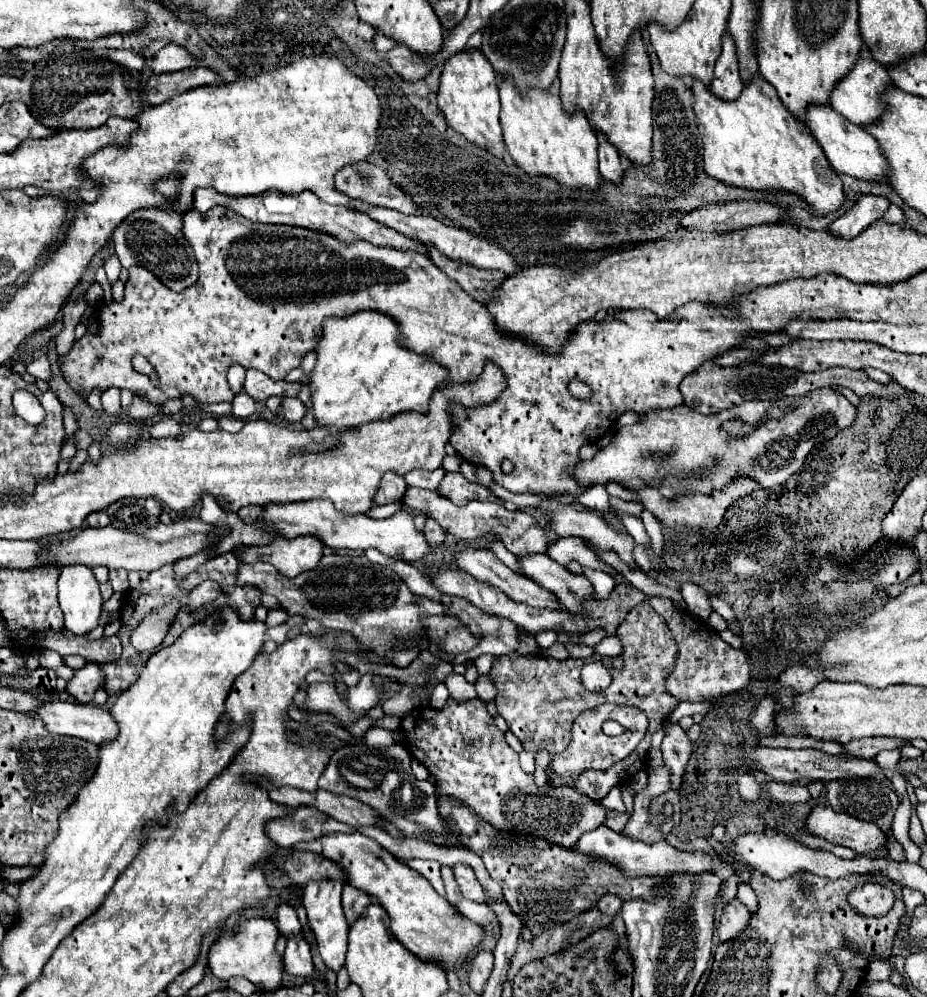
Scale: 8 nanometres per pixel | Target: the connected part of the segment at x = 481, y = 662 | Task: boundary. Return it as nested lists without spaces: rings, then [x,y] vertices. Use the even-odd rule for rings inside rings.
[[[484,654],[475,659],[475,665],[479,675],[487,675],[489,674],[493,663],[495,661],[495,656],[490,654]]]

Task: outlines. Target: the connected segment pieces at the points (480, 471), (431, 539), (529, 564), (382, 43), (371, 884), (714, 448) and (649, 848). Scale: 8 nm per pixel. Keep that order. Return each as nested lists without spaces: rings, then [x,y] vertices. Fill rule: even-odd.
[[[475,466],[475,478],[477,478],[477,484],[481,484],[483,488],[491,488],[495,484],[493,472],[487,470],[485,466]]]
[[[427,518],[423,536],[427,538],[427,542],[429,542],[431,546],[439,546],[439,544],[443,544],[443,540],[445,540],[445,534],[443,534],[441,526],[437,526],[437,522],[433,522],[433,518]]]
[[[529,554],[529,558],[517,558],[517,562],[525,576],[539,586],[545,586],[545,590],[553,590],[557,600],[569,612],[579,612],[581,602],[593,594],[593,588],[585,576],[569,574],[565,566],[557,564],[547,554]]]
[[[381,32],[375,34],[375,48],[377,48],[379,52],[389,52],[389,50],[393,50],[395,46],[399,46],[399,42],[395,44],[393,38],[385,38],[385,34],[381,34]]]
[[[327,834],[321,836],[323,856],[337,862],[347,876],[347,884],[367,892],[377,904],[381,904],[391,918],[391,932],[405,944],[407,950],[425,960],[443,962],[445,970],[463,964],[467,954],[475,952],[483,940],[479,924],[455,914],[451,904],[439,896],[427,878],[399,862],[391,852],[379,846],[375,840],[355,834]]]
[[[833,388],[813,390],[803,398],[783,398],[773,402],[747,401],[741,406],[711,416],[703,416],[685,404],[671,410],[651,410],[645,414],[643,422],[619,428],[613,440],[603,446],[595,454],[595,458],[589,462],[581,460],[575,466],[573,474],[585,486],[617,480],[625,488],[641,486],[643,482],[653,482],[657,474],[665,474],[665,496],[671,496],[673,492],[679,494],[685,488],[711,494],[715,488],[729,484],[735,474],[749,474],[749,478],[757,480],[761,488],[767,490],[771,486],[783,484],[789,476],[793,476],[803,466],[807,454],[813,450],[817,440],[833,440],[837,432],[849,428],[855,422],[855,416],[855,406]],[[773,405],[787,410],[785,418],[765,420],[747,438],[727,442],[727,432],[721,428],[725,420],[739,416],[741,420],[755,424],[761,420],[765,410]],[[649,452],[657,452],[661,456],[669,454],[669,458],[665,458],[663,462],[653,462],[649,458]],[[679,474],[687,474],[687,482],[675,482],[675,476]]]
[[[599,826],[597,830],[585,832],[573,850],[593,856],[593,858],[605,858],[607,862],[617,866],[625,876],[657,876],[657,874],[671,874],[671,872],[713,870],[713,864],[711,864],[711,858],[707,852],[679,852],[677,848],[669,846],[665,840],[655,842],[655,844],[645,844],[639,840],[625,838],[607,826]]]

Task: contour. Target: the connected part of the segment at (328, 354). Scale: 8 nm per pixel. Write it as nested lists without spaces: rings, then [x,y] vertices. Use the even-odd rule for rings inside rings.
[[[361,310],[345,318],[325,318],[317,364],[309,374],[313,414],[321,426],[345,430],[399,412],[425,412],[433,390],[447,380],[445,374],[445,366],[401,344],[401,328],[389,314]]]

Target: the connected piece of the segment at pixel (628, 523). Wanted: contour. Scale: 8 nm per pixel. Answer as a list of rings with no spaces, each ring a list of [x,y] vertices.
[[[617,514],[617,516],[619,516],[619,520],[625,524],[627,532],[633,536],[633,540],[635,540],[637,544],[641,544],[641,546],[647,546],[647,544],[651,542],[639,518],[631,518],[631,516],[625,516],[625,514]]]

